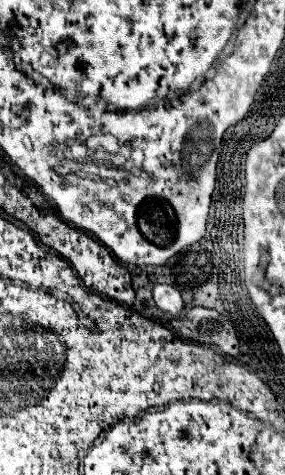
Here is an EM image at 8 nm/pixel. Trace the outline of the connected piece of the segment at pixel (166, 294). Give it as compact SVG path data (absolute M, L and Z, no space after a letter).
M165 283L156 284L152 294L158 309L162 309L164 313L170 313L172 317L178 317L180 311L184 309L184 301L182 301L180 289L174 286Z

